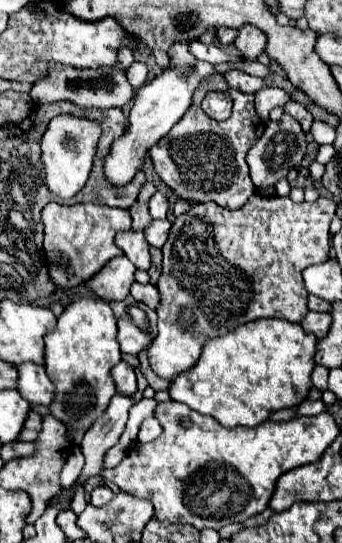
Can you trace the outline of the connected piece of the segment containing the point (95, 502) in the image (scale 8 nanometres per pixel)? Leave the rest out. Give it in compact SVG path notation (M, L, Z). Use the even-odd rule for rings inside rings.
M96 486L90 496L92 496L92 500L90 500L92 506L104 506L112 500L112 490L108 486Z

